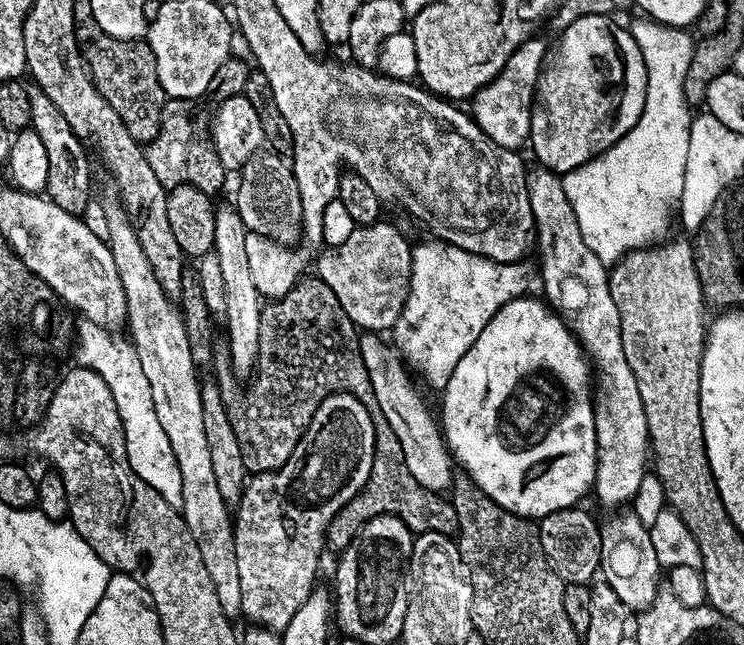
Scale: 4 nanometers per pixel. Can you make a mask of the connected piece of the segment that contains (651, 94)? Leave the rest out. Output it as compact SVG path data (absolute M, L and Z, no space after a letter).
M651 18L639 19L630 24L630 31L634 42L638 42L638 50L642 50L648 71L646 102L642 106L642 114L636 125L622 139L614 142L614 146L599 152L593 160L586 161L562 176L566 198L570 198L570 206L574 206L574 218L578 218L578 230L582 230L586 246L590 246L590 250L594 250L594 254L598 254L606 266L615 264L627 252L636 248L651 248L669 235L668 219L671 216L673 219L674 209L680 202L686 174L686 150L690 150L690 130L694 123L694 117L688 113L691 112L690 105L682 90L682 82L686 78L686 70L694 51L693 33L683 28L657 24Z

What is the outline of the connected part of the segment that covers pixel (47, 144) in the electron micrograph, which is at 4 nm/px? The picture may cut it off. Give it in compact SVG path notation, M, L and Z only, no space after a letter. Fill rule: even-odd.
M36 83L27 85L30 98L31 131L42 138L42 146L46 150L46 166L48 167L48 187L46 195L62 210L82 214L86 210L88 201L93 199L92 166L88 162L88 152L84 149L85 141L76 136L66 122L65 115L54 106L54 103L43 93Z

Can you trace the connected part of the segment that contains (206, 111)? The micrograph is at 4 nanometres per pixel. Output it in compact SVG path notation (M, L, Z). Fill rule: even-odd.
M204 98L197 100L169 99L162 110L158 134L152 140L147 141L146 153L150 167L154 170L158 181L164 184L168 190L177 188L179 184L192 184L198 190L205 192L207 196L215 197L216 191L224 184L226 170L214 150L210 135L210 117L213 115L214 108L211 103L208 105L206 101L207 99Z

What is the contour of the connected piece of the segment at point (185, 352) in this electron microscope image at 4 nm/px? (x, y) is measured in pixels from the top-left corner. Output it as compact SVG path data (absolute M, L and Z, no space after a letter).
M108 202L104 209L110 225L108 249L114 254L114 266L118 266L122 290L126 292L126 332L136 347L142 370L146 370L150 394L154 394L154 411L158 413L158 422L162 422L162 430L166 430L170 438L170 447L182 474L182 515L198 546L198 554L202 554L206 574L210 574L210 582L214 582L218 603L226 615L236 618L242 613L242 581L238 578L234 520L222 502L222 494L218 494L218 482L210 463L206 426L202 426L202 384L196 381L198 371L190 358L184 318L173 297L164 292L158 278L154 278L154 270L150 270L150 262L138 243L132 219L124 213L124 205Z

